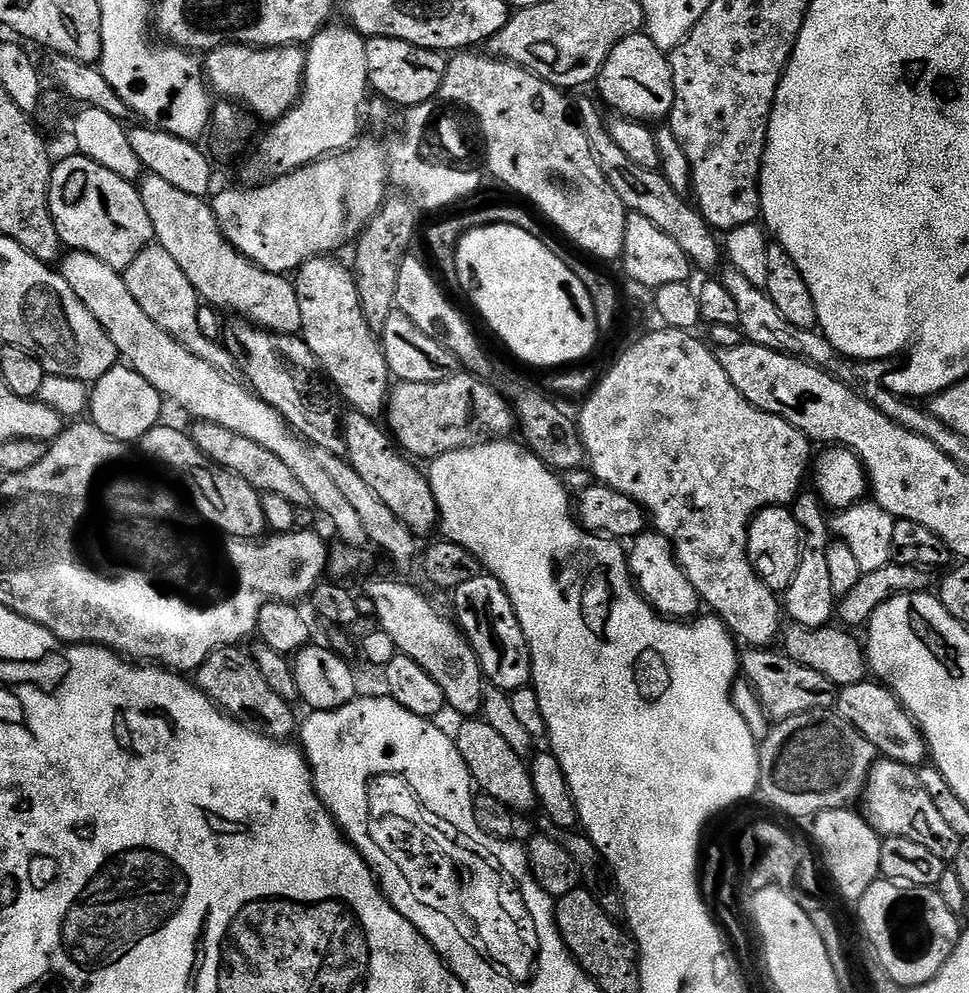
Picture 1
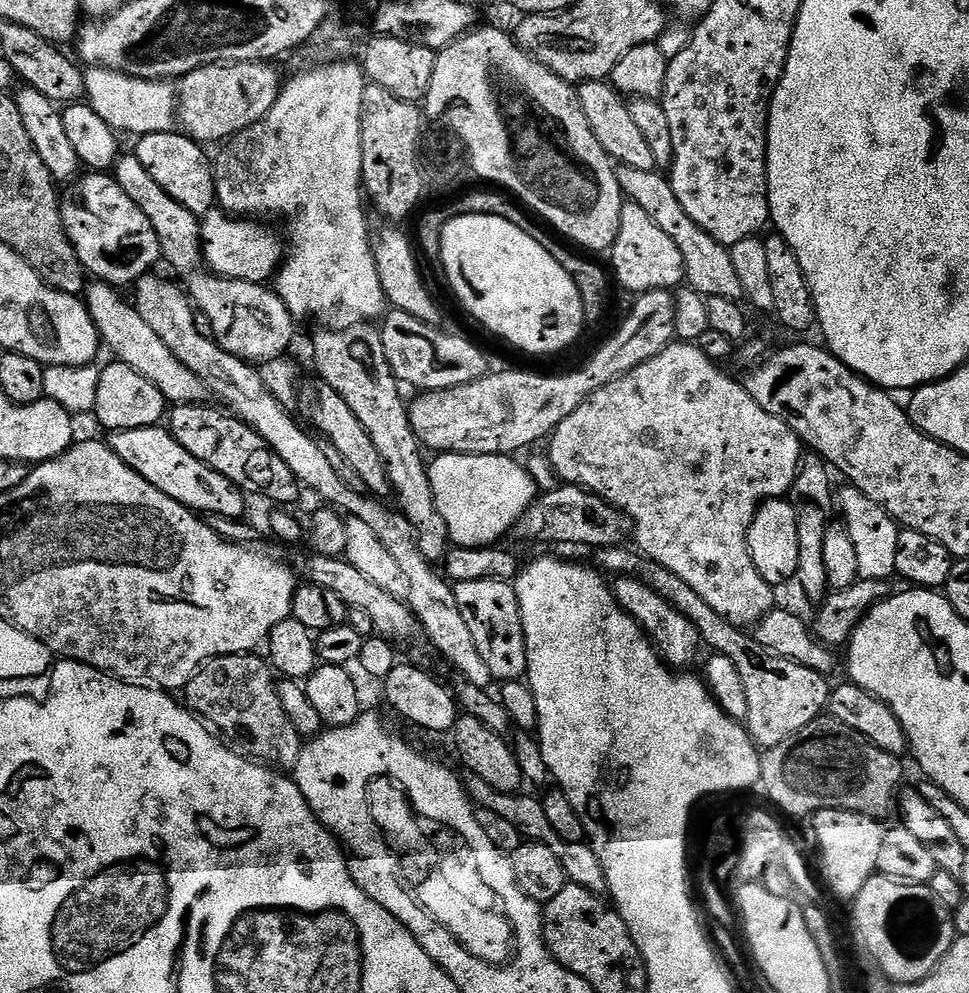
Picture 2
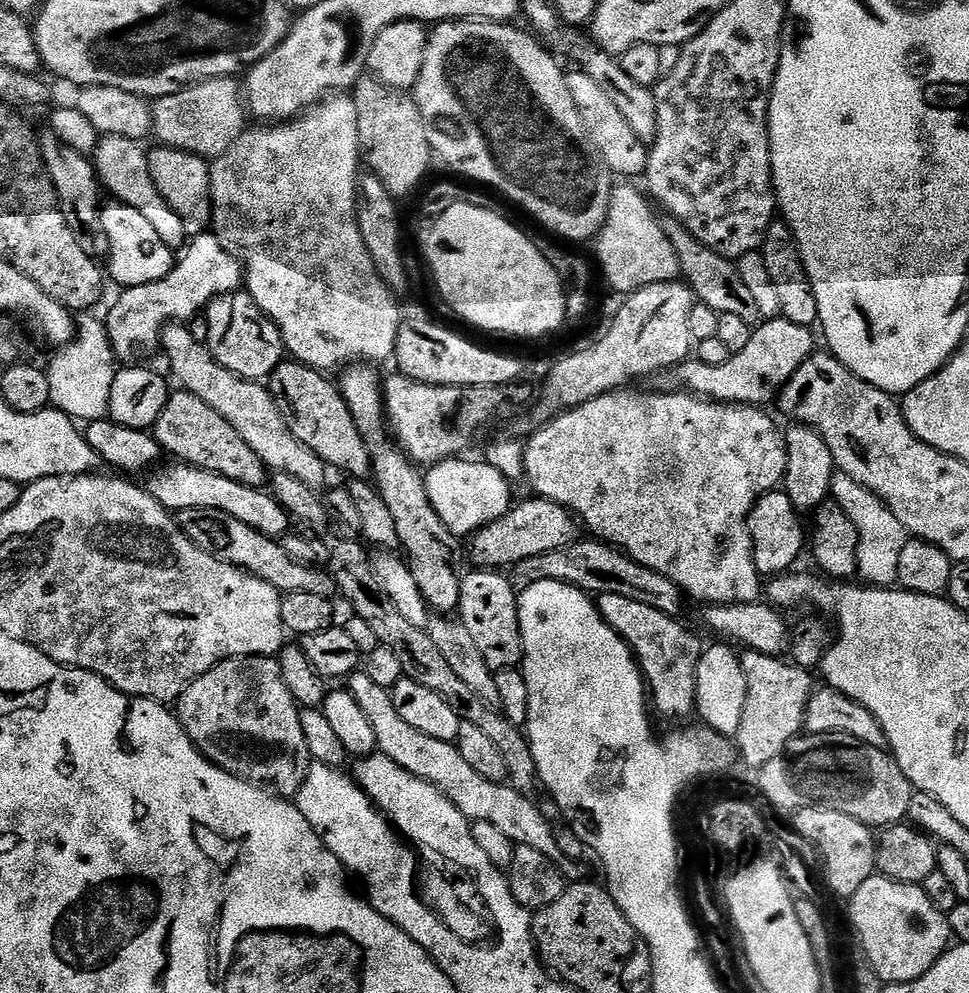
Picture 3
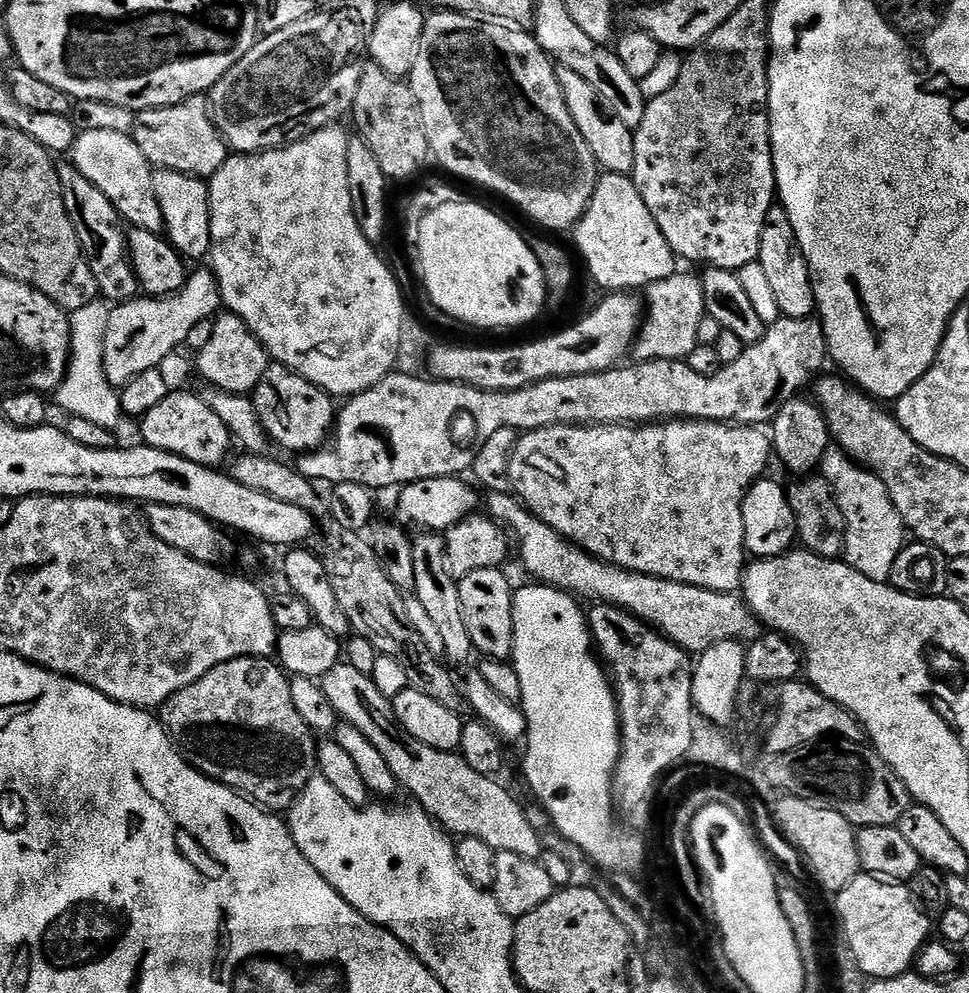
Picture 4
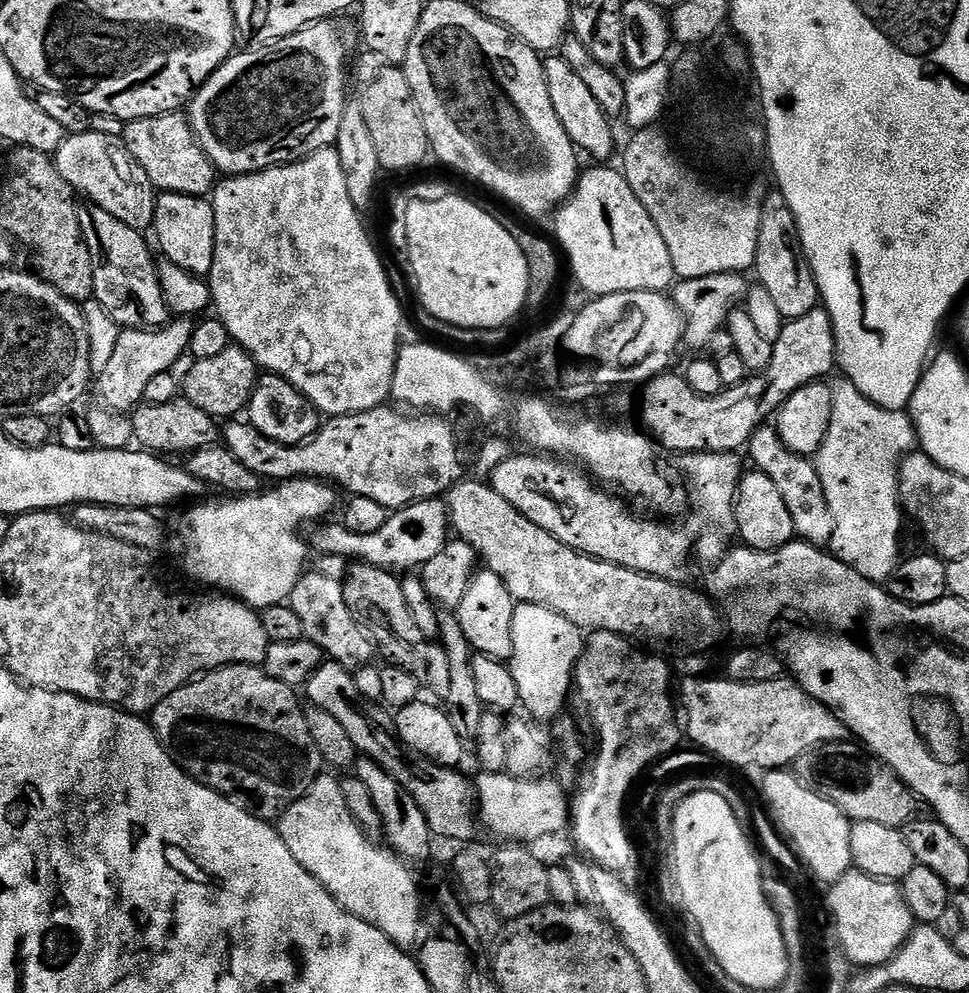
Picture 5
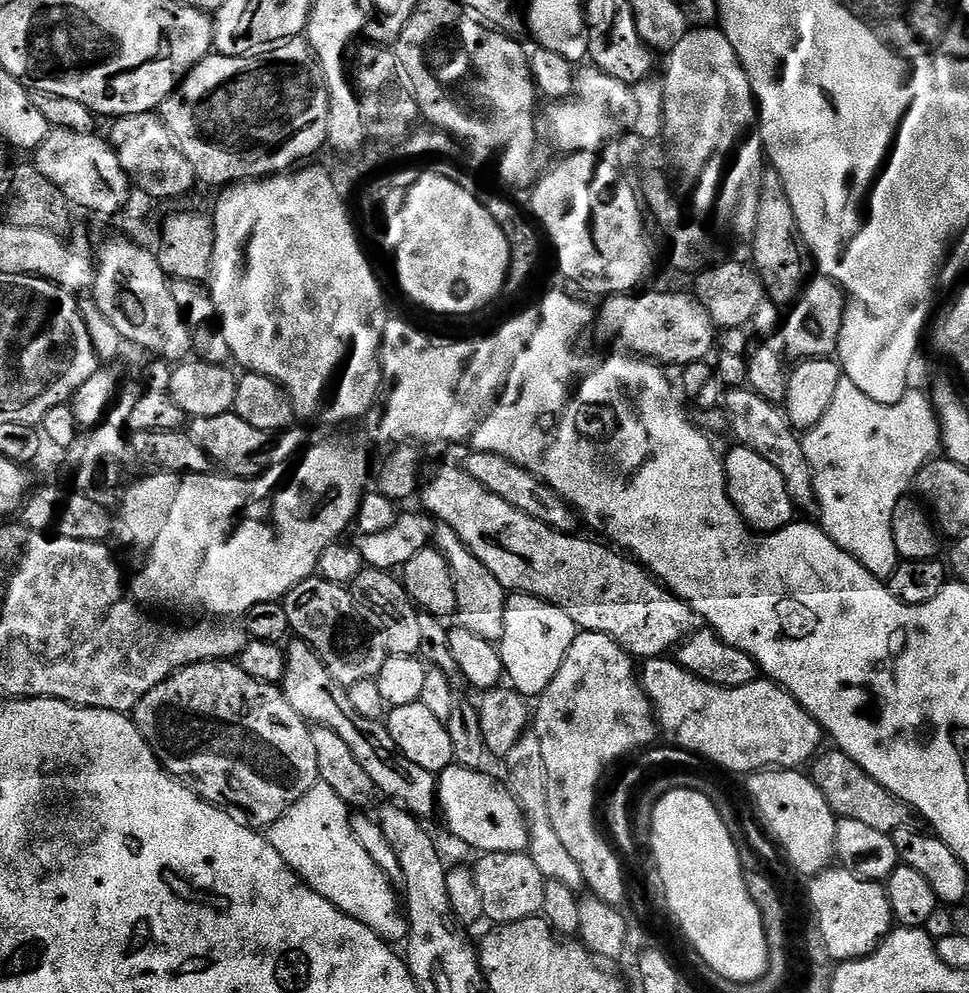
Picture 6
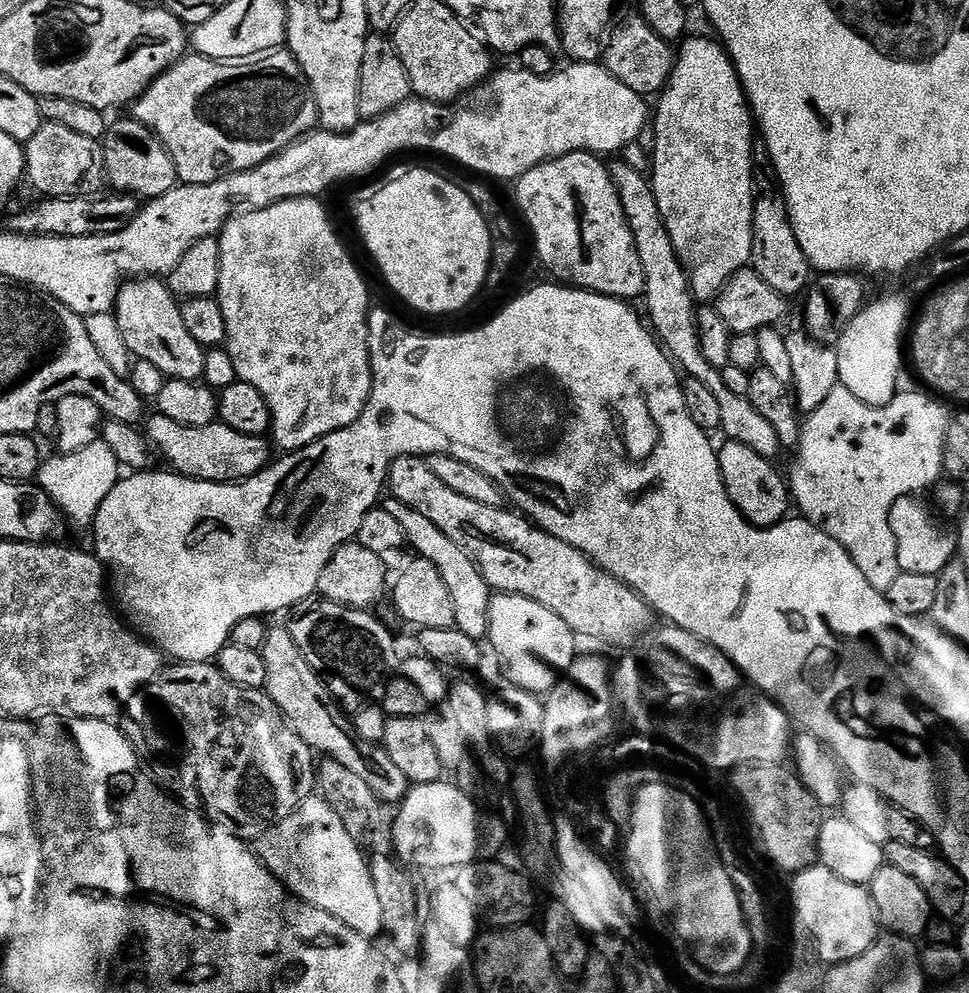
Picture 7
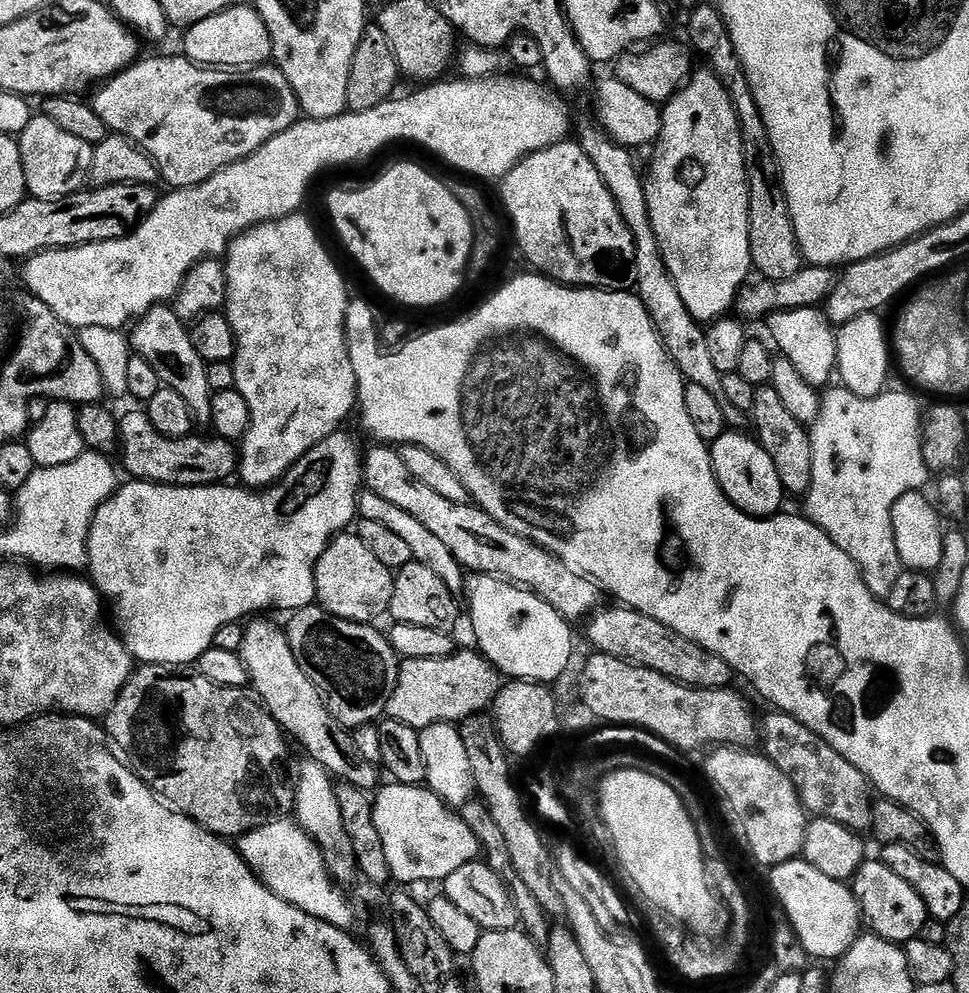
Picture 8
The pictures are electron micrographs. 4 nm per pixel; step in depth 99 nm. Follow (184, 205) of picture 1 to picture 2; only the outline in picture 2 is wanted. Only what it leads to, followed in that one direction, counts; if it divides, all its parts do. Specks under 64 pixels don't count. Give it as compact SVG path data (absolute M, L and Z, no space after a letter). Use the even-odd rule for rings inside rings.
M124 154L117 159L114 178L118 186L122 186L126 194L130 194L134 206L138 206L138 210L142 210L142 214L150 218L150 226L154 226L154 234L158 234L163 263L165 265L168 263L181 276L179 279L196 311L210 318L212 336L220 348L234 354L239 360L248 361L253 366L267 364L269 360L281 359L287 353L284 351L292 344L294 317L289 314L288 307L284 305L279 294L264 284L251 284L245 280L225 280L223 276L217 276L209 271L204 262L204 249L200 243L199 219L190 210L186 210L186 206L174 202L174 198L170 198L170 194L166 194L162 186L158 186L158 182L150 178L150 174L146 174L146 166L142 166L142 162L138 162L134 154L128 154L128 156Z

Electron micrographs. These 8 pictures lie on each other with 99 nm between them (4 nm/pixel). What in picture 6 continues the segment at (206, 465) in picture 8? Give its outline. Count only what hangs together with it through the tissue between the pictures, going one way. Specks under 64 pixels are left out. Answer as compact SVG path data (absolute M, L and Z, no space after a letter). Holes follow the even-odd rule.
M235 411L218 414L214 418L195 418L187 425L186 431L198 446L202 446L202 450L206 450L221 473L237 478L255 478L274 466L288 464L306 444L304 432L299 426L283 432L254 430L254 426L250 426L250 422L242 422Z

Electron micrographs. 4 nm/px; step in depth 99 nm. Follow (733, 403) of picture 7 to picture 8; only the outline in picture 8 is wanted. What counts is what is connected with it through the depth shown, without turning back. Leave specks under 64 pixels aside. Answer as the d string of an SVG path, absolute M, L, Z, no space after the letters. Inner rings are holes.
M584 126L580 130L578 143L586 158L594 162L594 170L606 182L606 190L614 198L618 206L618 214L622 214L622 222L632 235L634 242L634 284L636 280L635 295L644 303L644 309L650 314L652 323L656 326L656 333L660 335L660 341L668 352L669 358L676 363L677 370L689 384L697 384L718 400L724 415L724 423L729 429L740 430L745 427L745 413L734 410L726 402L726 393L722 391L722 373L714 367L710 358L710 342L705 325L694 319L690 310L686 310L686 304L682 302L682 296L678 294L678 288L674 286L674 280L666 270L666 262L662 258L662 250L658 238L654 234L654 226L650 222L650 206L646 202L646 190L644 189L645 177L636 169L636 160L633 149L624 148L613 140L603 129L593 130L590 126Z

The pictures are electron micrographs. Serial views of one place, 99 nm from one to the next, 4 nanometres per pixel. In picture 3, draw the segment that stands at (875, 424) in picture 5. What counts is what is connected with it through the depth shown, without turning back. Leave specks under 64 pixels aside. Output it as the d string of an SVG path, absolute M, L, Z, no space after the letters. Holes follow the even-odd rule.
M838 474L832 480L831 499L854 522L854 530L858 530L858 566L859 579L868 586L892 586L898 581L898 558L902 555L902 546L910 538L909 532L894 518L894 514L882 498L871 492L866 486L854 482L854 478Z

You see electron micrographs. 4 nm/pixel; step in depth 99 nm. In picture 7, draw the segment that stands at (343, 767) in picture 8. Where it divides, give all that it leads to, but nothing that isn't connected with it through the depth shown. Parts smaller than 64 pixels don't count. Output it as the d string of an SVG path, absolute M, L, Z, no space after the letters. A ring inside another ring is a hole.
M269 627L262 651L266 662L268 696L279 706L293 730L311 746L313 753L338 761L342 766L349 767L354 774L362 774L362 778L366 778L366 783L370 785L370 790L374 790L374 794L378 794L385 805L399 805L408 795L410 787L406 774L394 762L394 758L390 758L383 743L365 743L358 739L349 713L337 704L320 675L312 669L310 662L306 662L294 638L290 638L287 627Z

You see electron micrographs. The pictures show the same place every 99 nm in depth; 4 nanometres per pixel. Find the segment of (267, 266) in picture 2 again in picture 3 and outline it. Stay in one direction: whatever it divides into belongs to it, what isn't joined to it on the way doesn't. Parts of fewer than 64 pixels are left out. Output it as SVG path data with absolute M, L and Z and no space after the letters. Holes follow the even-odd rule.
M205 230L198 236L191 237L190 243L183 249L184 257L177 259L172 265L170 274L158 282L146 282L146 286L134 286L123 289L120 297L112 304L106 315L108 337L112 343L112 352L117 361L132 362L139 354L140 348L156 348L160 343L160 333L170 322L192 322L196 315L203 313L211 300L217 296L229 295L241 287L242 262L231 252L227 252L222 242L211 231Z

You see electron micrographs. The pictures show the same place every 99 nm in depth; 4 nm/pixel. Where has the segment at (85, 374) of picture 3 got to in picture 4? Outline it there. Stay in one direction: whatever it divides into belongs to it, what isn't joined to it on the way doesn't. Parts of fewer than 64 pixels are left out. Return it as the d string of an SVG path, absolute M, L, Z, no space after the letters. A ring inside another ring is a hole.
M97 302L70 313L68 321L72 337L68 351L68 369L54 393L54 399L64 414L86 418L89 422L98 422L98 426L116 430L122 421L120 393L106 378L106 370L102 367L102 345L109 311L107 303Z

